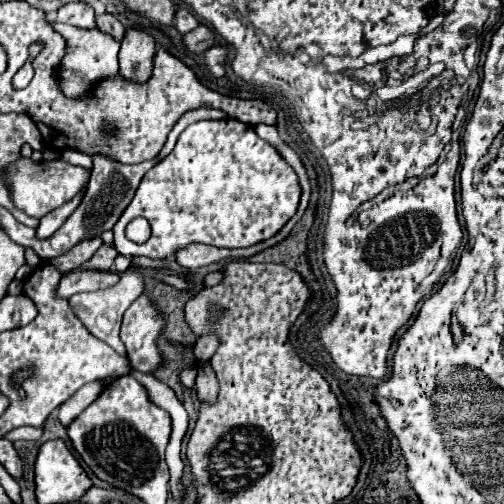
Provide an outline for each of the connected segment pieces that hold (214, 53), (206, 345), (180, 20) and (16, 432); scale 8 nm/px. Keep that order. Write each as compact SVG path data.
M212 46L204 54L204 66L210 70L214 78L224 76L224 60L226 60L226 48L222 46Z
M203 336L196 341L193 347L193 353L197 359L209 361L218 346L219 340L216 336Z
M180 8L180 10L176 12L176 30L178 30L180 34L186 34L186 32L190 32L190 30L196 28L196 26L198 26L198 20L190 14L190 10Z
M23 426L10 431L8 434L6 434L6 436L4 436L4 438L12 440L12 442L18 440L36 441L41 437L42 434L43 427L37 428L31 426Z

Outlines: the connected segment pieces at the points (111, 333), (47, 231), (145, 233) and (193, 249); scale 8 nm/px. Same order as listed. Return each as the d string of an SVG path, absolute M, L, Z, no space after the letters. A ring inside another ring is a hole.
M128 270L120 282L116 284L116 288L106 288L106 290L96 290L96 292L80 292L68 298L68 304L72 306L72 312L80 318L80 322L88 328L92 335L106 342L118 354L126 354L126 349L120 340L120 327L122 324L122 316L126 312L126 308L142 294L142 286L144 286L144 278L132 270Z
M82 194L76 196L76 200L74 200L72 204L64 204L64 208L58 208L56 212L50 212L48 216L44 216L44 218L40 220L40 226L38 226L36 234L38 234L40 238L52 236L52 234L64 224L64 220L70 216L70 212L76 210L76 206L80 204L80 200L82 200Z
M137 217L126 227L126 234L134 242L144 243L151 236L151 228L145 218Z
M190 244L176 254L176 260L184 268L200 268L200 266L218 262L220 258L248 258L260 250L264 250L262 244L254 244L254 246L238 248L238 250L216 248L216 246L206 246L206 244Z

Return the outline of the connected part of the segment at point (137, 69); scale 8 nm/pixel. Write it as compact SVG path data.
M128 30L120 46L120 74L134 84L144 84L152 76L154 66L154 38L140 30Z

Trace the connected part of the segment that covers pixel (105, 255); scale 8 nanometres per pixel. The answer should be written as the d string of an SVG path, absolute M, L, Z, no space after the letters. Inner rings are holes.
M104 244L88 262L84 262L80 266L80 270L100 270L100 272L108 272L114 264L114 258L116 258L116 250L108 244Z

